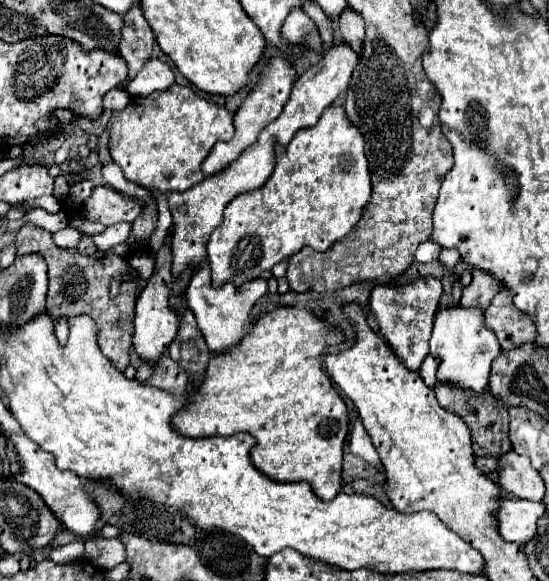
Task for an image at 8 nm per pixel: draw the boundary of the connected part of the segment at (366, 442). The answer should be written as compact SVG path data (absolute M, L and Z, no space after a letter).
M359 417L355 418L352 433L349 435L349 448L353 454L375 466L378 471L384 471L379 455Z

